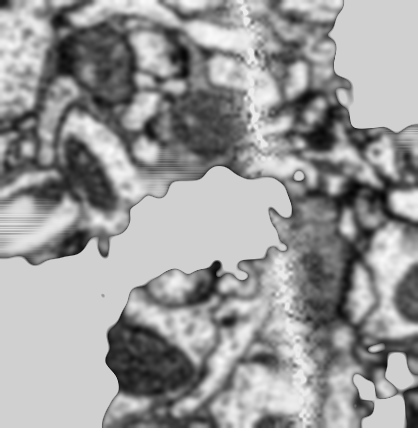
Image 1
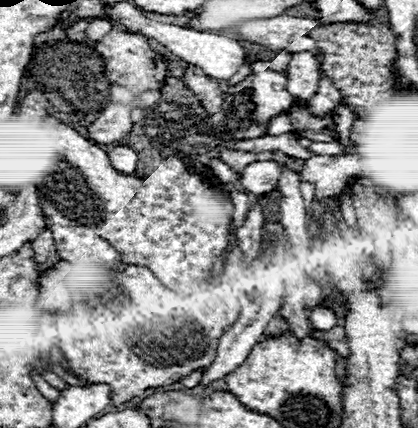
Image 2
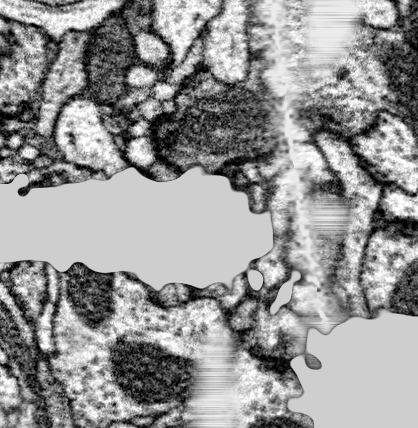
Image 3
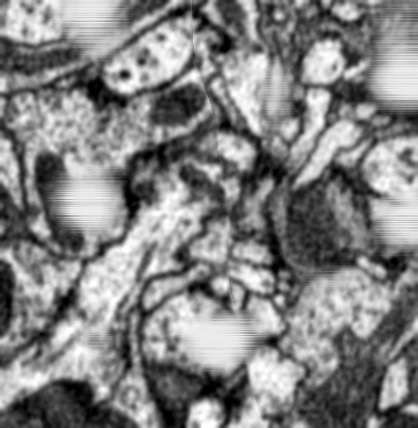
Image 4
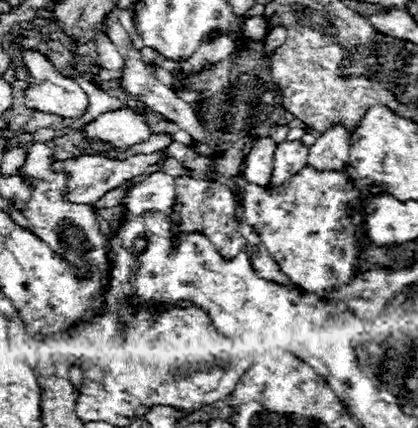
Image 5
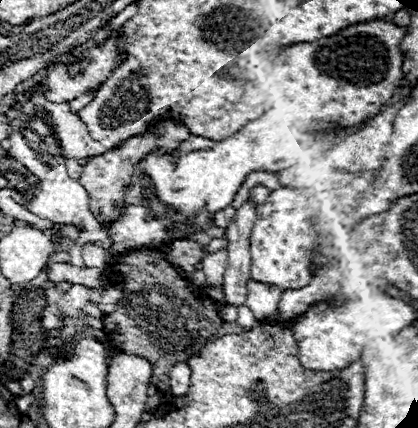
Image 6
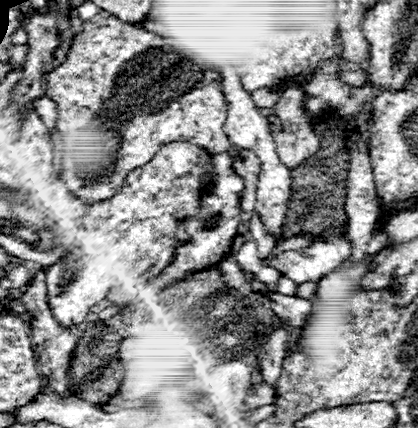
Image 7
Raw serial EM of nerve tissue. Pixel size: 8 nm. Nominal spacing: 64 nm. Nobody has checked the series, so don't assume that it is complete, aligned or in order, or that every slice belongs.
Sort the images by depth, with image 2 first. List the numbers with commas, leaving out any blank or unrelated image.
2, 1, 7, 3, 6, 4, 5

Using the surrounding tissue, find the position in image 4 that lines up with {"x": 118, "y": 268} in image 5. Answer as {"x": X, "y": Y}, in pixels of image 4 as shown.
{"x": 160, "y": 146}

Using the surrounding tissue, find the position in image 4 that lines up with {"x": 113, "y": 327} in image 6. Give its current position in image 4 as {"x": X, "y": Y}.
{"x": 341, "y": 179}

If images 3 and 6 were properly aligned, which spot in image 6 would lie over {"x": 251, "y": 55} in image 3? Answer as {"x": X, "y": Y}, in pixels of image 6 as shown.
{"x": 154, "y": 382}

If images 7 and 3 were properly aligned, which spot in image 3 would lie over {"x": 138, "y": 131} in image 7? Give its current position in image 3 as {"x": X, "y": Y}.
{"x": 132, "y": 316}

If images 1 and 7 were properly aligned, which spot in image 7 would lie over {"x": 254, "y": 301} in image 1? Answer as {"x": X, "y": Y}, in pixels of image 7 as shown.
{"x": 258, "y": 145}

